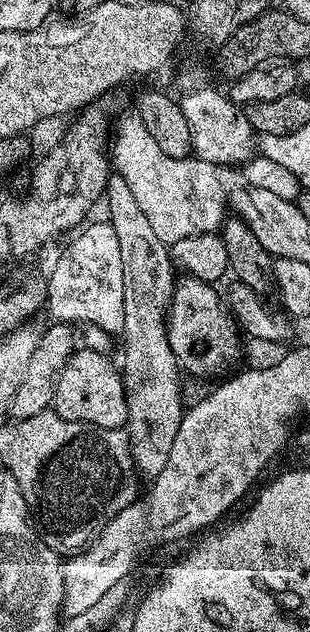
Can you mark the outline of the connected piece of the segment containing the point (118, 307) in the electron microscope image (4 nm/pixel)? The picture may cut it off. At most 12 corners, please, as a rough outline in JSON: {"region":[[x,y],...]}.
{"region":[[108,220],[47,277],[46,310],[118,334],[124,276]]}

